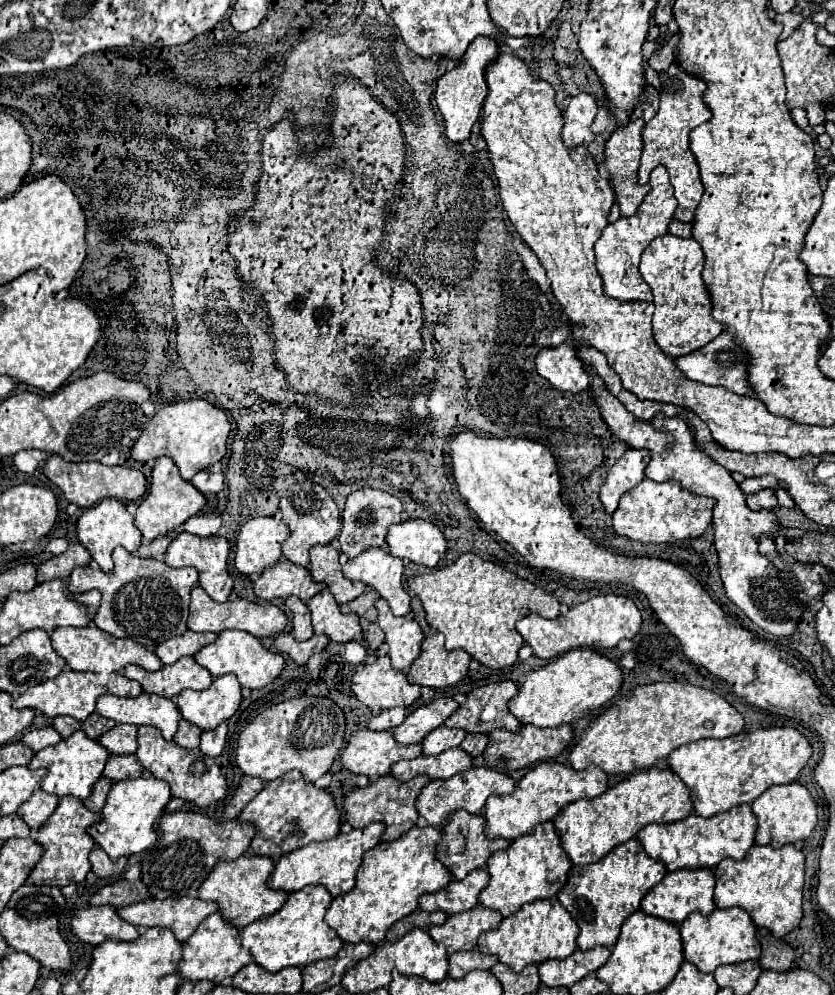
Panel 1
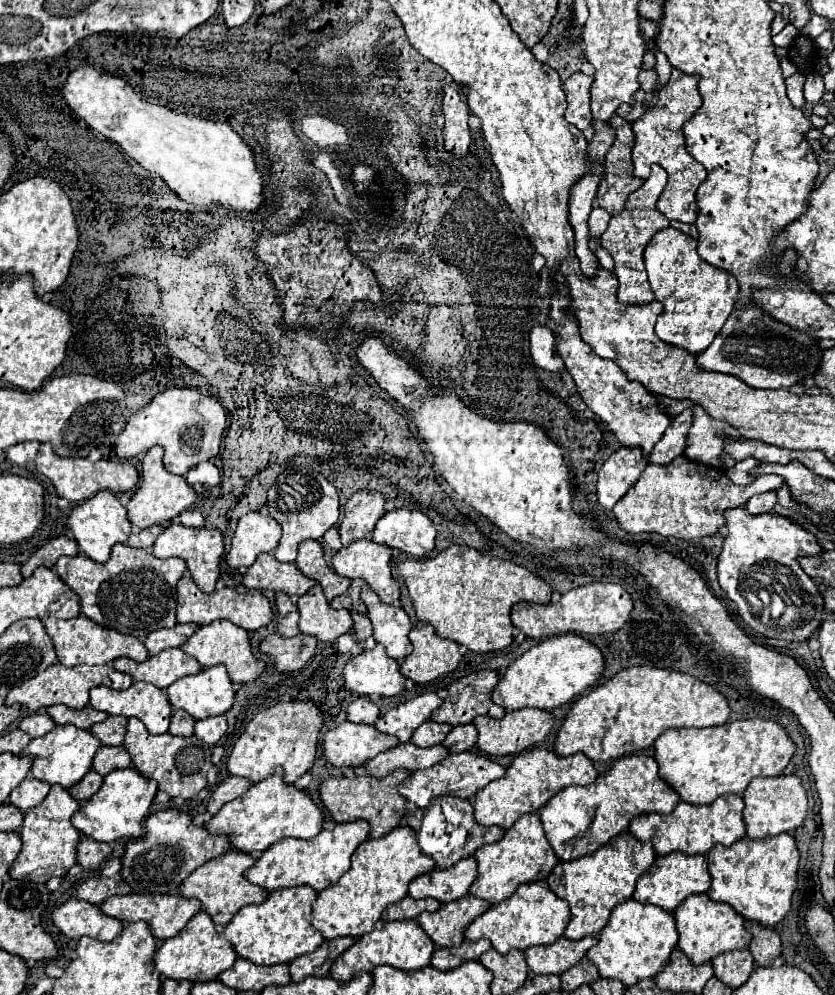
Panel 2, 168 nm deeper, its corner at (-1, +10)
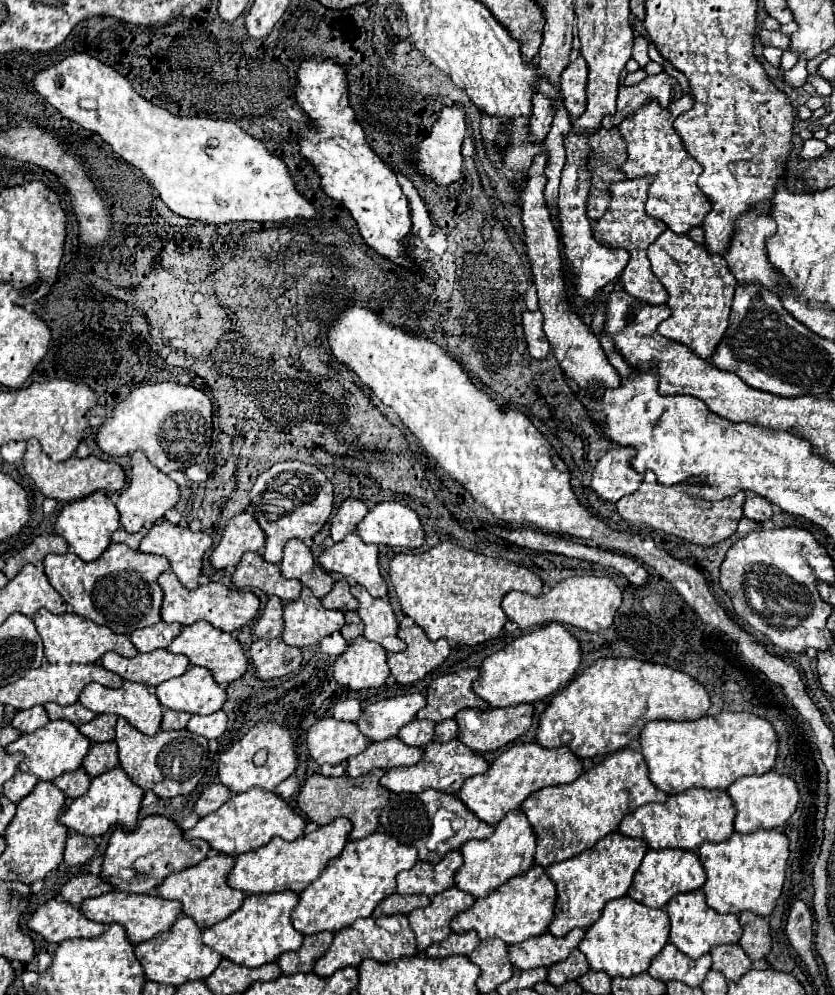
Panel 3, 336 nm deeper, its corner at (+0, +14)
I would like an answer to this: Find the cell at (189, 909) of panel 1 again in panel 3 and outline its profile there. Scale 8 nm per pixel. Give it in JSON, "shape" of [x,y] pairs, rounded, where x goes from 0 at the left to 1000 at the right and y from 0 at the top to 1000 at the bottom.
{"shape":[[[128,896],[119,903],[104,903],[104,907],[97,909],[97,919],[107,925],[121,927],[121,929],[145,929],[152,937],[154,947],[166,949],[171,945],[178,945],[181,941],[198,937],[200,931],[205,931],[212,921],[217,919],[217,909],[212,905],[195,905],[190,901],[176,901],[176,898],[159,898],[159,896]]]}

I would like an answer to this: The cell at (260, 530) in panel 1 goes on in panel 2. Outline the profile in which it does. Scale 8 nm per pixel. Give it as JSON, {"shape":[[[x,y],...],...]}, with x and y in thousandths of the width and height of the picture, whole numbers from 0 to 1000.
{"shape":[[[297,515],[285,523],[278,551],[271,557],[275,571],[297,571],[309,557],[328,555],[335,543],[335,527],[311,515]]]}

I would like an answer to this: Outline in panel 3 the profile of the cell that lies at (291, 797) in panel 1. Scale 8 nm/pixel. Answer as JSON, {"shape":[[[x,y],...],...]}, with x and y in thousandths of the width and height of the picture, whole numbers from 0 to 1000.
{"shape":[[[301,792],[291,798],[277,800],[262,814],[253,816],[250,820],[238,822],[238,826],[229,834],[219,836],[219,840],[226,844],[231,842],[246,844],[255,854],[267,856],[272,860],[286,860],[291,856],[308,854],[322,848],[322,844],[327,844],[329,840],[339,844],[353,844],[363,838],[363,832],[365,822],[358,820],[353,814],[349,814],[341,804],[337,804],[327,796]]]}

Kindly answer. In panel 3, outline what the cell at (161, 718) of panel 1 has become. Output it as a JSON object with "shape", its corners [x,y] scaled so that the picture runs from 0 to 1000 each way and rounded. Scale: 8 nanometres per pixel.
{"shape":[[[150,685],[145,691],[133,693],[123,691],[121,687],[104,687],[95,695],[95,708],[99,708],[104,714],[111,714],[114,718],[140,718],[147,720],[162,734],[166,734],[174,740],[186,740],[193,728],[193,710],[188,699],[171,687]]]}

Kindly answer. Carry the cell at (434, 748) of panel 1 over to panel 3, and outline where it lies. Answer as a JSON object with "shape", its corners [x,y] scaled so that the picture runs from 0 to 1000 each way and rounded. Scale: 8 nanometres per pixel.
{"shape":[[[492,724],[487,730],[483,730],[483,734],[478,734],[475,742],[490,750],[507,752],[509,748],[514,748],[519,744],[519,732],[521,732],[521,726]]]}

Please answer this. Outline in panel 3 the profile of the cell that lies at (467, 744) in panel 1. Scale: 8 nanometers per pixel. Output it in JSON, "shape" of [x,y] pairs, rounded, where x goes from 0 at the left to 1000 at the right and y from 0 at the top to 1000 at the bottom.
{"shape":[[[533,724],[533,726],[526,726],[521,730],[521,746],[538,746],[547,742],[547,726],[545,724]]]}

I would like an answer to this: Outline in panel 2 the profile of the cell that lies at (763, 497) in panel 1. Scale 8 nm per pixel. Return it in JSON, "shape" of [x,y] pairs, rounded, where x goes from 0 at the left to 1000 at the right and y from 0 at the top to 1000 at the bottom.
{"shape":[[[929,492],[925,494],[915,494],[915,496],[905,496],[903,501],[898,501],[893,505],[893,513],[898,517],[913,517],[913,515],[922,515],[929,507]]]}

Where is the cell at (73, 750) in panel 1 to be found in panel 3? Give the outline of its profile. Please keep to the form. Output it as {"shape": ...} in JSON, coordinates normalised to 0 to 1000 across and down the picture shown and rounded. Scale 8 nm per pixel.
{"shape":[[[75,724],[56,726],[51,732],[37,736],[37,738],[25,738],[25,742],[13,748],[16,756],[25,756],[30,762],[23,770],[23,774],[42,778],[47,784],[66,784],[71,778],[87,776],[97,770],[109,746],[85,728]]]}

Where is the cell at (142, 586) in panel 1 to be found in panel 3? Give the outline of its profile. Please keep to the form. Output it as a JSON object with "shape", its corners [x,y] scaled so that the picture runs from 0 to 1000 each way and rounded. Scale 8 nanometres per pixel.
{"shape":[[[131,547],[126,557],[111,565],[99,565],[92,557],[80,555],[80,557],[56,559],[51,563],[51,569],[54,569],[54,579],[56,579],[59,587],[78,601],[78,605],[87,611],[87,615],[111,623],[114,627],[128,629],[140,637],[154,639],[164,631],[183,629],[190,625],[190,611],[195,605],[195,593],[188,587],[188,579],[202,573],[200,561],[171,557],[166,553],[157,553],[152,547]]]}

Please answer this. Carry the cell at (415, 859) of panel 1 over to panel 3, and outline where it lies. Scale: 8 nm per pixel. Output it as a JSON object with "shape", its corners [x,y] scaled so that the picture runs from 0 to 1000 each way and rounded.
{"shape":[[[444,838],[435,844],[420,844],[411,856],[392,868],[380,886],[370,888],[358,898],[358,909],[349,917],[349,929],[360,939],[377,939],[384,935],[408,935],[420,931],[428,923],[440,923],[449,911],[473,896],[473,880],[495,872],[499,854],[483,850],[466,838]]]}

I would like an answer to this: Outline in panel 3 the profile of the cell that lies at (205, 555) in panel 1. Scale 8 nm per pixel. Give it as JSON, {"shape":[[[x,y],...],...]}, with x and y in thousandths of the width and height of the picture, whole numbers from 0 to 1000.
{"shape":[[[190,523],[181,529],[181,533],[174,537],[174,541],[166,547],[166,555],[174,557],[188,557],[188,559],[198,559],[205,567],[205,575],[214,581],[214,585],[222,591],[236,591],[238,585],[238,577],[241,577],[241,567],[243,567],[243,557],[246,553],[255,547],[255,543],[246,537],[246,535],[229,535],[224,529],[214,529],[214,527],[202,527],[200,523]]]}

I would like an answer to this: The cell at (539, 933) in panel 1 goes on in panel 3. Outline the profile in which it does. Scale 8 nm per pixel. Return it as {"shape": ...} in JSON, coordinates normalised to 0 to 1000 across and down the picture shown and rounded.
{"shape":[[[641,868],[629,878],[610,882],[602,890],[590,894],[586,901],[569,905],[569,909],[550,917],[538,931],[543,937],[569,935],[576,945],[600,943],[605,949],[622,949],[629,947],[631,943],[641,943],[655,937],[655,931],[660,929],[665,917],[665,905],[667,905],[665,888],[655,882],[653,872]]]}

